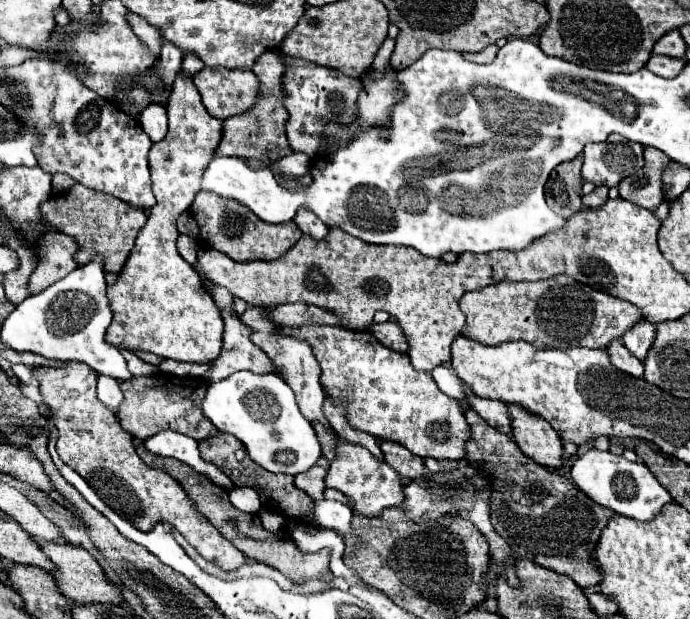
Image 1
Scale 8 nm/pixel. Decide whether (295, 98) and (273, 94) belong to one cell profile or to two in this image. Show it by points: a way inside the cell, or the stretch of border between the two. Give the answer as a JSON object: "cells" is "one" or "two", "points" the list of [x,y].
{"cells":"two","points":[[285,55],[285,72],[282,84],[285,92],[284,106],[289,114],[286,131],[288,142],[294,152]]}

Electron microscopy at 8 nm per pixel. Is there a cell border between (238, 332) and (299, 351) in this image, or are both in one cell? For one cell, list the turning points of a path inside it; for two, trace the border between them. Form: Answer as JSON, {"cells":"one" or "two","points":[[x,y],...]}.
{"cells":"two","points":[[239,316],[240,320],[253,330],[252,342],[255,342],[256,346],[259,346],[268,354],[274,366],[279,370],[279,373]]}

